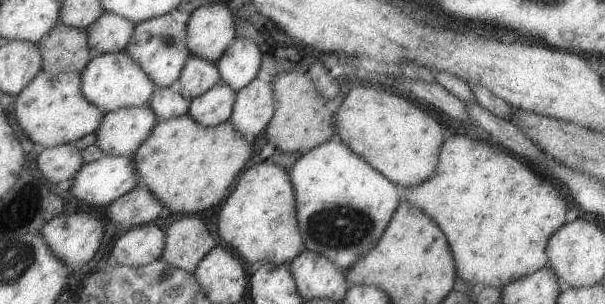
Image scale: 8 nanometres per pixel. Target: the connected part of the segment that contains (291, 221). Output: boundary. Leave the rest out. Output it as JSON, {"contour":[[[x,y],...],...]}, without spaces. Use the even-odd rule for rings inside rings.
{"contour":[[[271,160],[258,161],[241,175],[218,216],[218,234],[248,266],[258,261],[289,264],[305,252],[296,211],[296,190],[288,170]]]}

